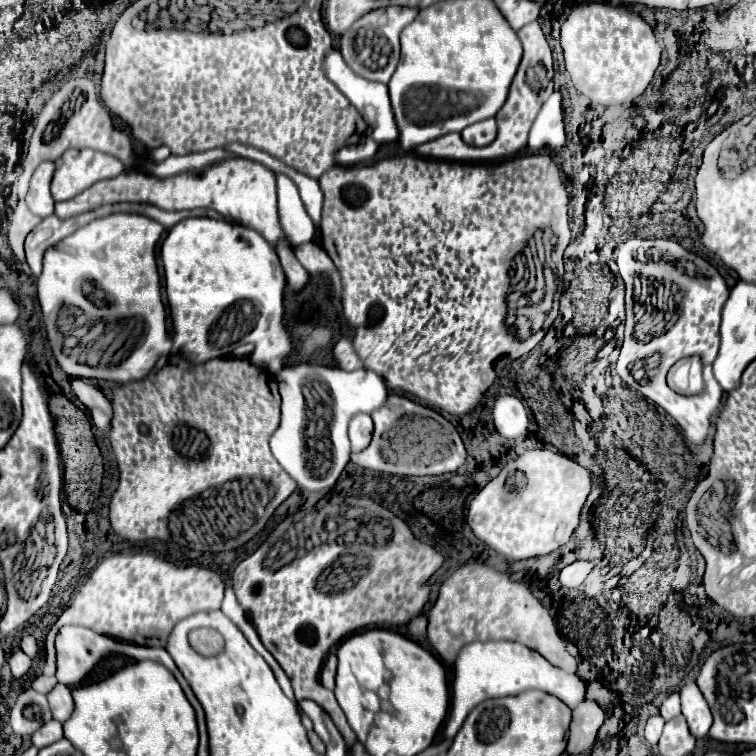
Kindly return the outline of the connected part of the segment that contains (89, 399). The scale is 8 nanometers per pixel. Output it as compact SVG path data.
M72 378L70 384L72 384L72 394L74 394L88 410L100 408L104 414L112 416L110 400L104 396L104 392L102 392L100 388L96 388L96 386L92 386L92 384L80 380L80 378Z

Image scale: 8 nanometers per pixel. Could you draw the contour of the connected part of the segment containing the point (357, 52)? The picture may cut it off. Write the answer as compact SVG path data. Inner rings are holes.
M380 8L374 12L368 12L360 20L356 20L350 30L346 30L340 38L340 52L344 62L362 78L376 80L376 82L388 82L390 76L396 70L398 58L400 58L400 44L398 36L416 18L418 10L412 8Z

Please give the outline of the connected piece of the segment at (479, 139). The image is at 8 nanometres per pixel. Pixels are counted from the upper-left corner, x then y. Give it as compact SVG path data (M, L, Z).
M486 118L462 130L462 138L470 146L488 146L496 138L496 118Z

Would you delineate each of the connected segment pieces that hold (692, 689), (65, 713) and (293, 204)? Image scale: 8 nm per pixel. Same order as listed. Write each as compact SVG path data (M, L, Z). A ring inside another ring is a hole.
M686 682L684 688L680 690L680 698L682 698L682 714L688 722L690 734L694 738L704 738L710 730L712 714L702 692L698 692L698 686L694 682Z
M56 684L48 694L48 704L52 710L52 718L58 722L66 722L74 710L70 688L64 684Z
M276 174L278 184L278 210L282 230L290 238L292 244L306 244L314 238L314 222L310 220L296 184L286 174Z

